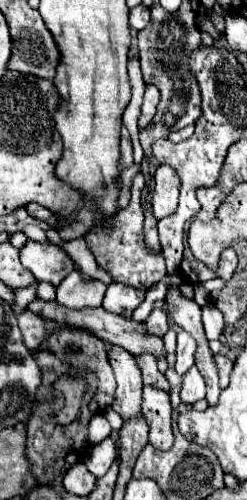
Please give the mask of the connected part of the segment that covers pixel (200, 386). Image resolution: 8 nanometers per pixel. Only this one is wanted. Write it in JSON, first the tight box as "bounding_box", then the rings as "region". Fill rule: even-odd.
{"bounding_box":[181,366,205,404],"region":[[[193,366],[185,376],[183,376],[183,386],[181,386],[181,400],[183,404],[195,404],[197,400],[205,398],[205,380],[201,378],[199,370]]]}

